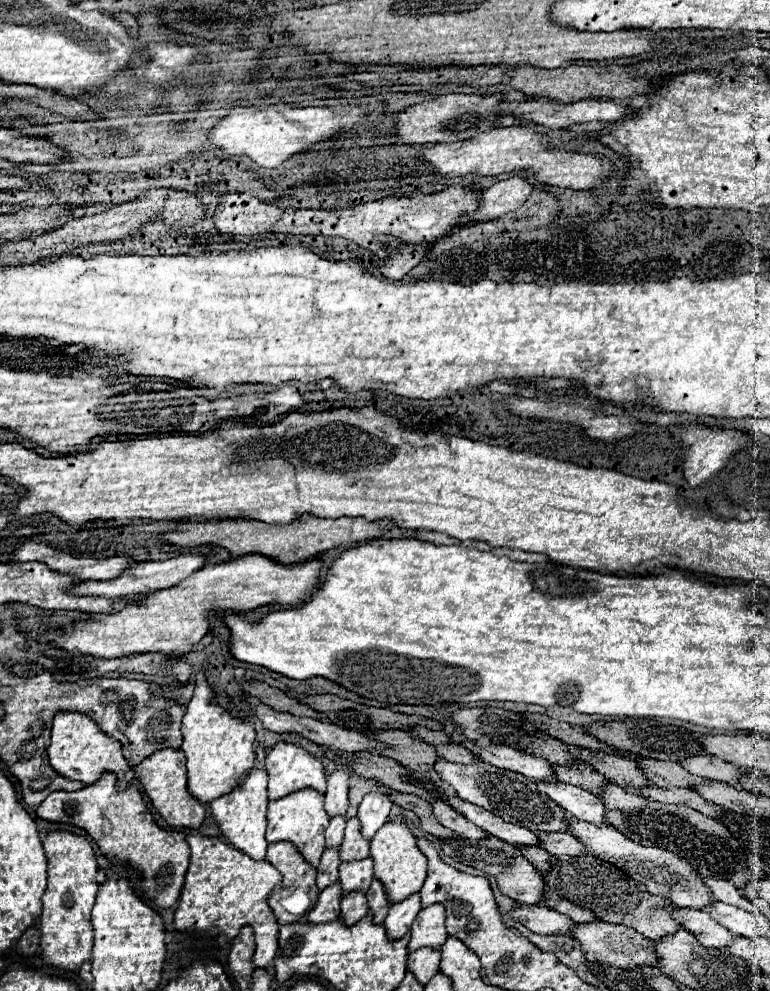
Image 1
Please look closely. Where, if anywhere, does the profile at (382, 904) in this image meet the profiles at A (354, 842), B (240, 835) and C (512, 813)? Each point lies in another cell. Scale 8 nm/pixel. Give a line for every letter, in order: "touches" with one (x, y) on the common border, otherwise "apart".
A: apart
B: apart
C: apart

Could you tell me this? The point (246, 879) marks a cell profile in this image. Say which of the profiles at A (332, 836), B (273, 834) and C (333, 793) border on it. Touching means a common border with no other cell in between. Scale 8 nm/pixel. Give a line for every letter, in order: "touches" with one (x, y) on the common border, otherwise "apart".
A: apart
B: apart
C: apart

